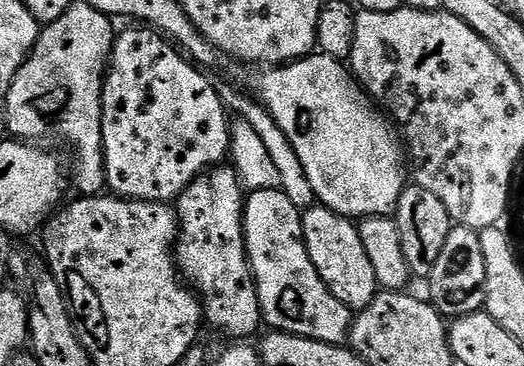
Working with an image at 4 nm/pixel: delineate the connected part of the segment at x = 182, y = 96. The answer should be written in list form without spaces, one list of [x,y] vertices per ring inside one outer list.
[[[150,28],[141,29],[126,30],[123,34],[121,31],[115,37],[106,82],[102,85],[102,155],[106,185],[109,193],[119,198],[170,204],[194,178],[227,161],[231,119],[214,82],[206,79],[202,75],[205,73],[183,57],[161,33]]]

